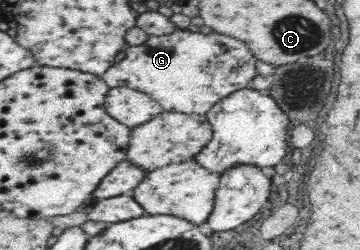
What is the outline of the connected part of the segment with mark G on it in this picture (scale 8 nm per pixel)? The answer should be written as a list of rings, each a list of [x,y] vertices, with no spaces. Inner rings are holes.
[[[177,29],[163,37],[149,36],[143,45],[128,46],[125,59],[111,65],[101,80],[109,88],[127,86],[157,100],[163,111],[206,114],[220,99],[247,88],[255,75],[255,60],[249,46],[220,33],[204,35]]]

